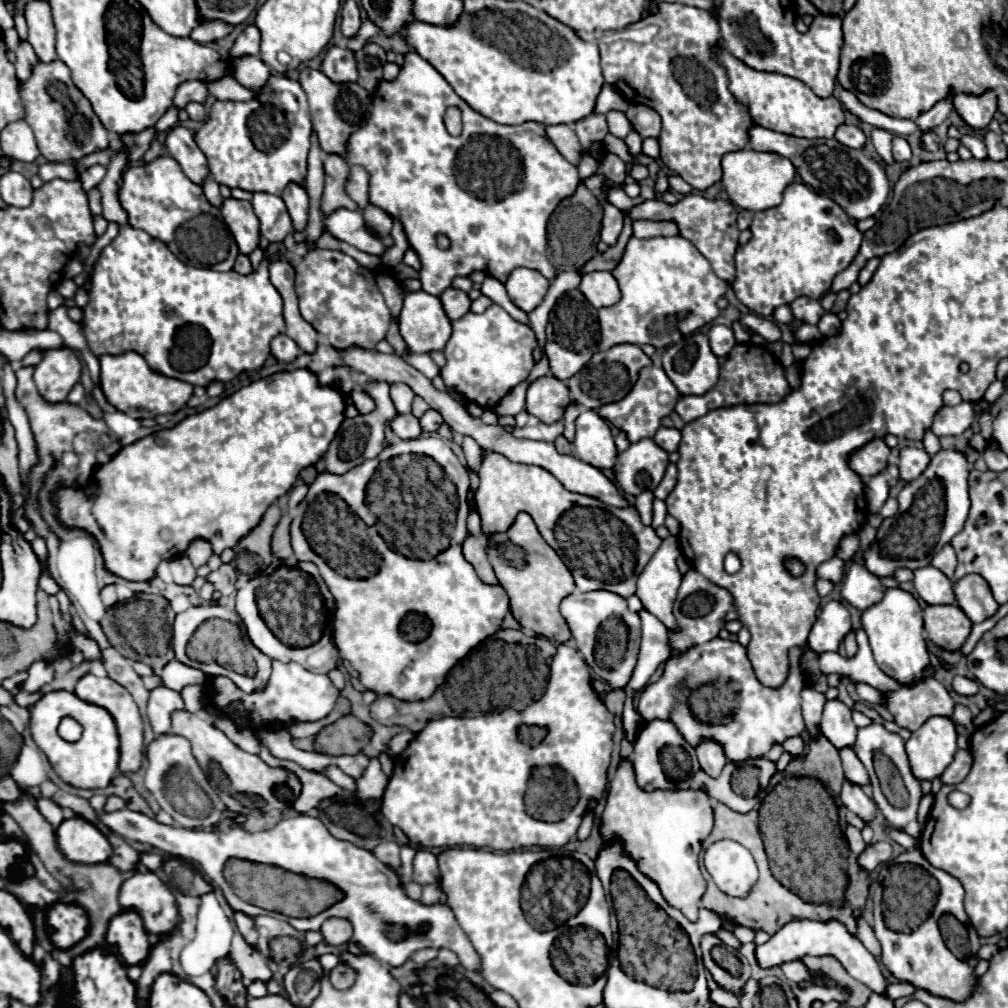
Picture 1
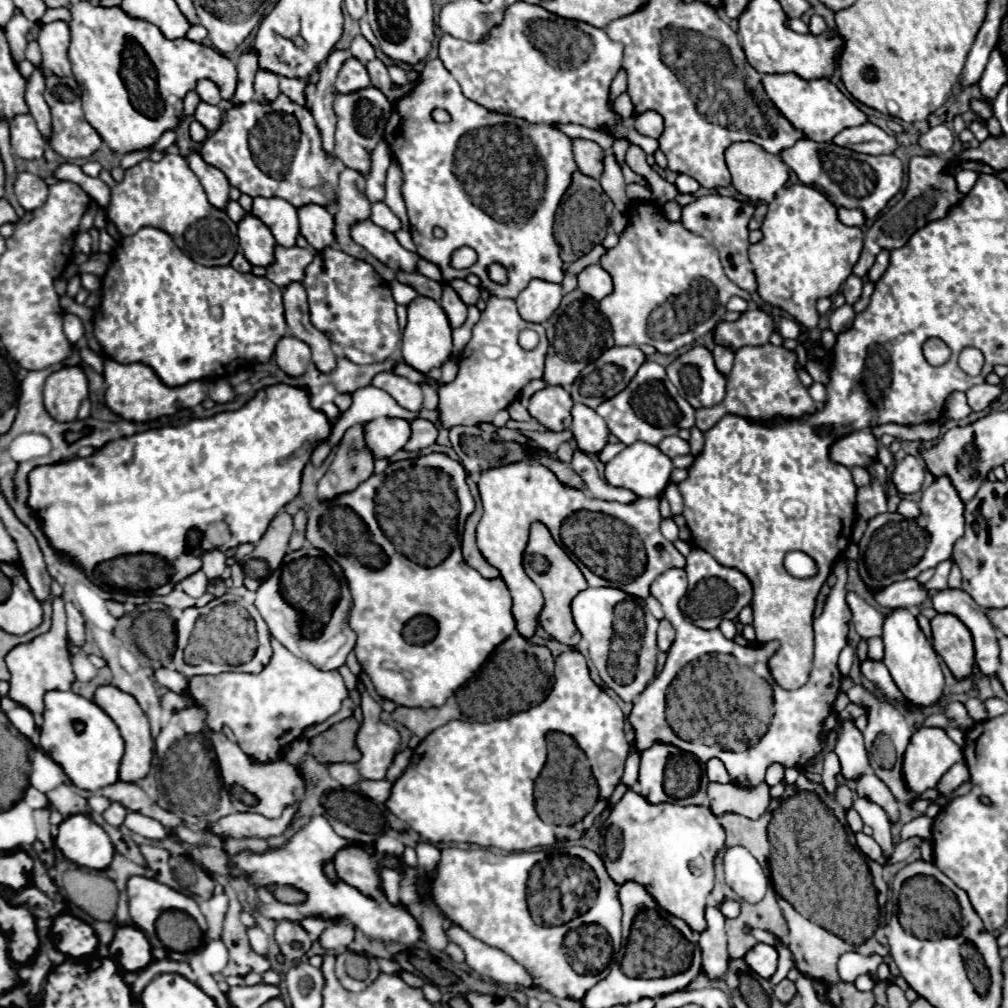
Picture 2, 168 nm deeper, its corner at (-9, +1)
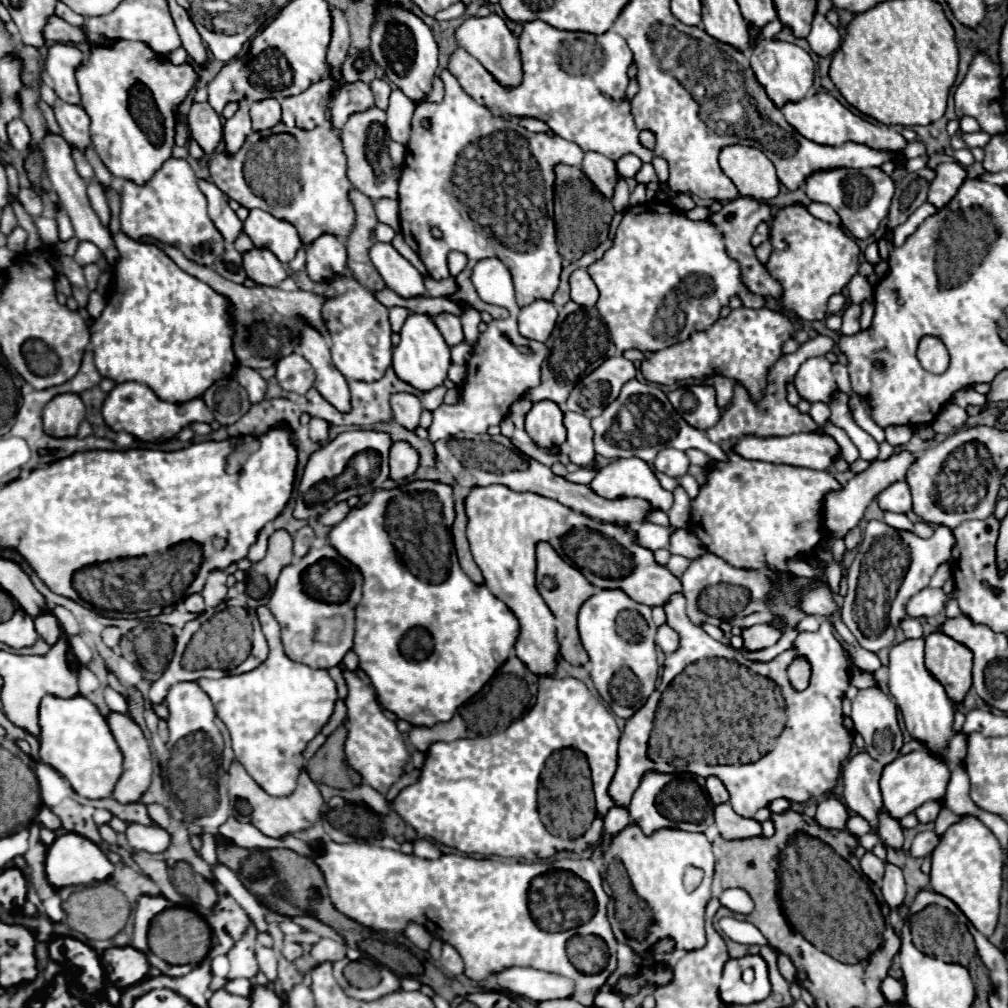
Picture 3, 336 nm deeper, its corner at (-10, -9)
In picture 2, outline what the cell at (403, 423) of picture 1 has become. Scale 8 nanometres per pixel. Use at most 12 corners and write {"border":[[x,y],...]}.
{"border":[[375,418],[363,424],[373,458],[391,458],[409,440],[409,422]]}

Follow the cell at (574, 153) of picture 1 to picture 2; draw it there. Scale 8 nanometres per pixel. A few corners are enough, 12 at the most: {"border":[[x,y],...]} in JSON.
{"border":[[573,140],[577,168],[601,178],[605,152],[593,140]]}

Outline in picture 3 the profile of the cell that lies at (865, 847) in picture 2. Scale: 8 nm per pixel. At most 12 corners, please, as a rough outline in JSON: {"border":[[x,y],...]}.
{"border":[[872,852],[860,858],[862,872],[878,882],[884,874],[884,862]]}

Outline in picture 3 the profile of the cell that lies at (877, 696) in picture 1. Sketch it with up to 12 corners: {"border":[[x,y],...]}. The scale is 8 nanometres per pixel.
{"border":[[870,520],[842,610],[862,648],[894,642],[910,596],[950,562],[954,532]]}

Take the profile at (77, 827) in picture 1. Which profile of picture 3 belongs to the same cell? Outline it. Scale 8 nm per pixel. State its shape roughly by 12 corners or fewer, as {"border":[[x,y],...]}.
{"border":[[80,834],[58,836],[46,856],[54,888],[110,878],[114,866]]}

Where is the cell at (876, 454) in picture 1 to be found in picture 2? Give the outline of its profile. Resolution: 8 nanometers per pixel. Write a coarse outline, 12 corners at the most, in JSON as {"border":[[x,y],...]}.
{"border":[[851,432],[829,446],[829,458],[847,468],[869,466],[877,440]]}

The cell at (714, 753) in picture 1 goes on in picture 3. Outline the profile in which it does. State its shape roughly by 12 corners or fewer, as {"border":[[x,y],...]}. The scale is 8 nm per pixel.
{"border":[[708,776],[706,788],[714,804],[728,802],[728,790],[718,776]]}

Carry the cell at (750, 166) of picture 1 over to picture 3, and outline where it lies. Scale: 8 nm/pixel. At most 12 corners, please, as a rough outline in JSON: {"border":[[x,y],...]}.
{"border":[[726,146],[720,168],[740,196],[772,200],[774,164],[750,146]]}

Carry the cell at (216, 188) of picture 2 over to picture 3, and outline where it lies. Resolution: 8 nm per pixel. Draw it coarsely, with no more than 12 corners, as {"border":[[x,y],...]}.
{"border":[[208,180],[198,186],[208,198],[208,216],[226,242],[234,242],[242,222],[226,194]]}

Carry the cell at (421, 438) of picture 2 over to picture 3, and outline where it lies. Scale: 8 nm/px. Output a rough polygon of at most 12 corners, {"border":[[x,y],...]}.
{"border":[[410,442],[390,450],[390,478],[410,478],[418,468],[418,450]]}

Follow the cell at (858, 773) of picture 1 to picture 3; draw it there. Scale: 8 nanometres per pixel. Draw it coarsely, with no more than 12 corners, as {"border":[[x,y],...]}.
{"border":[[886,810],[878,814],[876,834],[886,846],[900,850],[900,822]]}

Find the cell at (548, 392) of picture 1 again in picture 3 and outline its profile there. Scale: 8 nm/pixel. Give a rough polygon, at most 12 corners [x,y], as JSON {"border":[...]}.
{"border":[[536,402],[526,432],[542,448],[566,440],[556,402]]}

